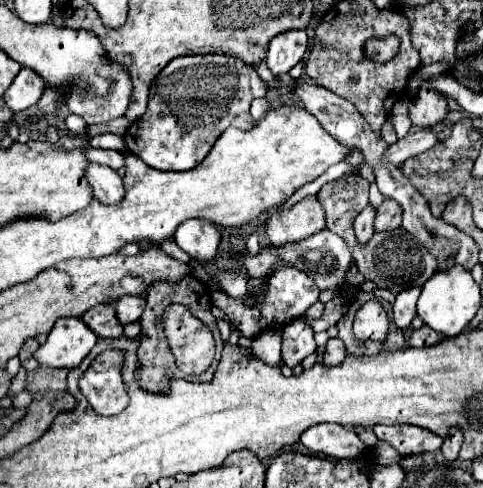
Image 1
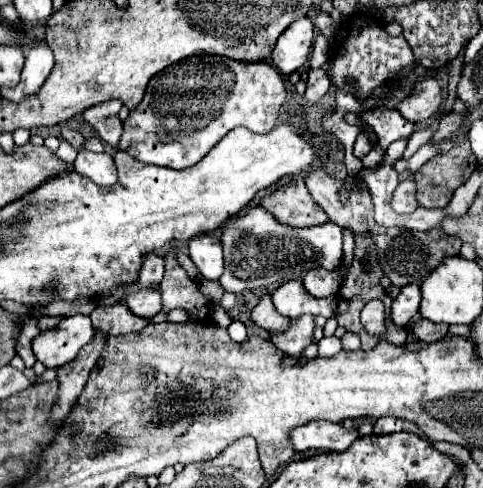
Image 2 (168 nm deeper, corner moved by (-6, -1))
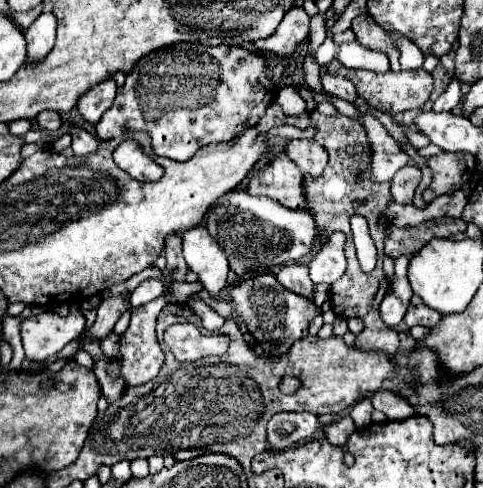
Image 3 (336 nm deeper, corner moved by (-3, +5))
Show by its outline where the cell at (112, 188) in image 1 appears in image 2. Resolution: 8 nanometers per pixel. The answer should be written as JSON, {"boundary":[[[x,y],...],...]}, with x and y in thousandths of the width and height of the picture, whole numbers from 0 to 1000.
{"boundary":[[[186,307],[161,311],[161,324],[153,328],[153,348],[207,381],[232,381],[244,373],[240,336],[219,311],[211,316],[195,316]]]}

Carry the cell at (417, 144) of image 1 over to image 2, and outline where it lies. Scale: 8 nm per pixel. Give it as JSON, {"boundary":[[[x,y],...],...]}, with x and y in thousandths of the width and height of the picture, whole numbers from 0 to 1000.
{"boundary":[[[936,230],[936,234],[919,238],[919,242],[911,246],[907,266],[903,266],[899,279],[890,283],[890,291],[915,291],[915,287],[928,287],[952,258],[957,258],[957,234]]]}

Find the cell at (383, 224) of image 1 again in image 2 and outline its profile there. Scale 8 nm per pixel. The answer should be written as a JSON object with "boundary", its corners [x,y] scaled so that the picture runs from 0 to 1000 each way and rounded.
{"boundary":[[[836,369],[824,377],[824,385],[816,389],[816,406],[812,406],[812,430],[824,439],[849,439],[865,426],[865,410],[861,410],[861,377],[857,369]]]}

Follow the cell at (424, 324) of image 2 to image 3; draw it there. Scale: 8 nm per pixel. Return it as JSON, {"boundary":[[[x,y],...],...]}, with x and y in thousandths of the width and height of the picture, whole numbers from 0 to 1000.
{"boundary":[[[867,623],[867,627],[847,627],[843,643],[839,643],[839,664],[843,668],[859,668],[859,664],[872,664],[880,672],[896,672],[905,660],[913,656],[913,643],[896,631],[884,631],[880,623]]]}

